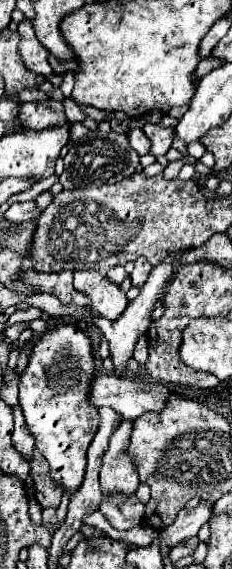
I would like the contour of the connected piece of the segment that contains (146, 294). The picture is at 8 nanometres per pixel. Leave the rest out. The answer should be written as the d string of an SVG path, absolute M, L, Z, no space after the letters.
M168 255L158 267L152 269L148 281L144 283L144 287L140 289L140 295L128 303L126 311L116 319L116 321L108 321L108 319L102 319L102 317L88 318L87 321L93 323L94 325L102 329L104 337L110 341L110 355L114 359L114 371L116 373L122 373L126 369L126 361L132 357L132 351L134 351L134 343L136 339L148 331L150 327L150 313L154 309L154 305L158 303L158 299L162 297L164 293L164 287L168 285L168 279L172 277L174 273L174 255Z

